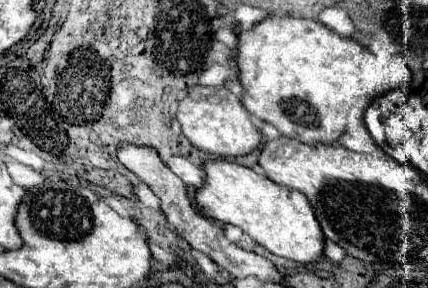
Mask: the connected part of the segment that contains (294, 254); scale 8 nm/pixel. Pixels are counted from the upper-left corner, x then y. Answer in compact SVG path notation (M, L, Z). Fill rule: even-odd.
M208 160L204 170L208 178L204 186L196 190L196 202L204 216L242 228L276 256L296 260L300 264L310 264L324 256L324 234L320 222L302 192L280 186L270 178L230 160Z

